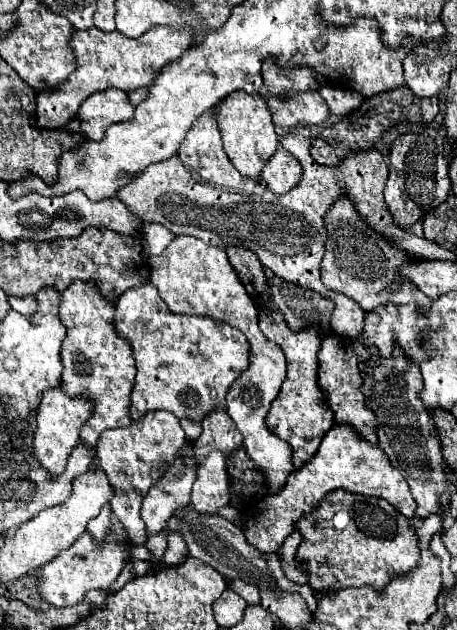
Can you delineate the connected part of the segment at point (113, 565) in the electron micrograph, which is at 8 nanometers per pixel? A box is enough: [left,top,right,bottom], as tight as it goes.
[35,514,129,608]

